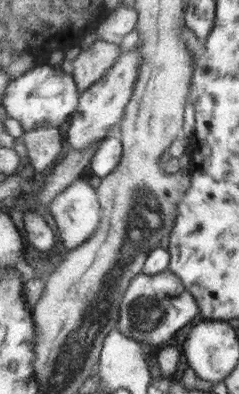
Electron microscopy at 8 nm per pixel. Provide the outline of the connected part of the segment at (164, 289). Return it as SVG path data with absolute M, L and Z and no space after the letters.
M169 269L155 275L141 272L124 293L119 331L137 342L160 346L173 339L199 314L199 303L176 273Z

